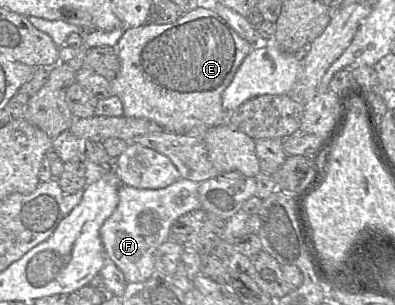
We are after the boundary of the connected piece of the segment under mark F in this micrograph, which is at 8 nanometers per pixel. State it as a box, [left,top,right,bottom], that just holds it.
[100,179,201,287]

